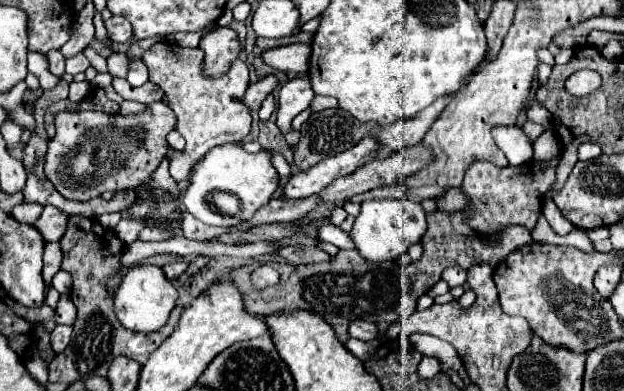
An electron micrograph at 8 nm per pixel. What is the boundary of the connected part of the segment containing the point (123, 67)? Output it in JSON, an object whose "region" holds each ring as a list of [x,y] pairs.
{"region":[[[110,54],[108,56],[108,70],[114,76],[126,76],[126,72],[128,72],[126,58],[122,54]]]}

